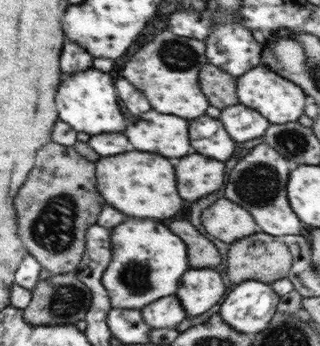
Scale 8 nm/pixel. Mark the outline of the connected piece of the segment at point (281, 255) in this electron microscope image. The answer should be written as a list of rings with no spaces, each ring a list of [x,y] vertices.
[[[260,231],[260,234],[252,234],[252,236],[234,242],[228,252],[226,264],[228,264],[226,268],[228,278],[234,284],[238,284],[240,280],[258,280],[258,282],[271,286],[276,280],[288,277],[293,264],[293,256],[288,246],[277,237]]]

